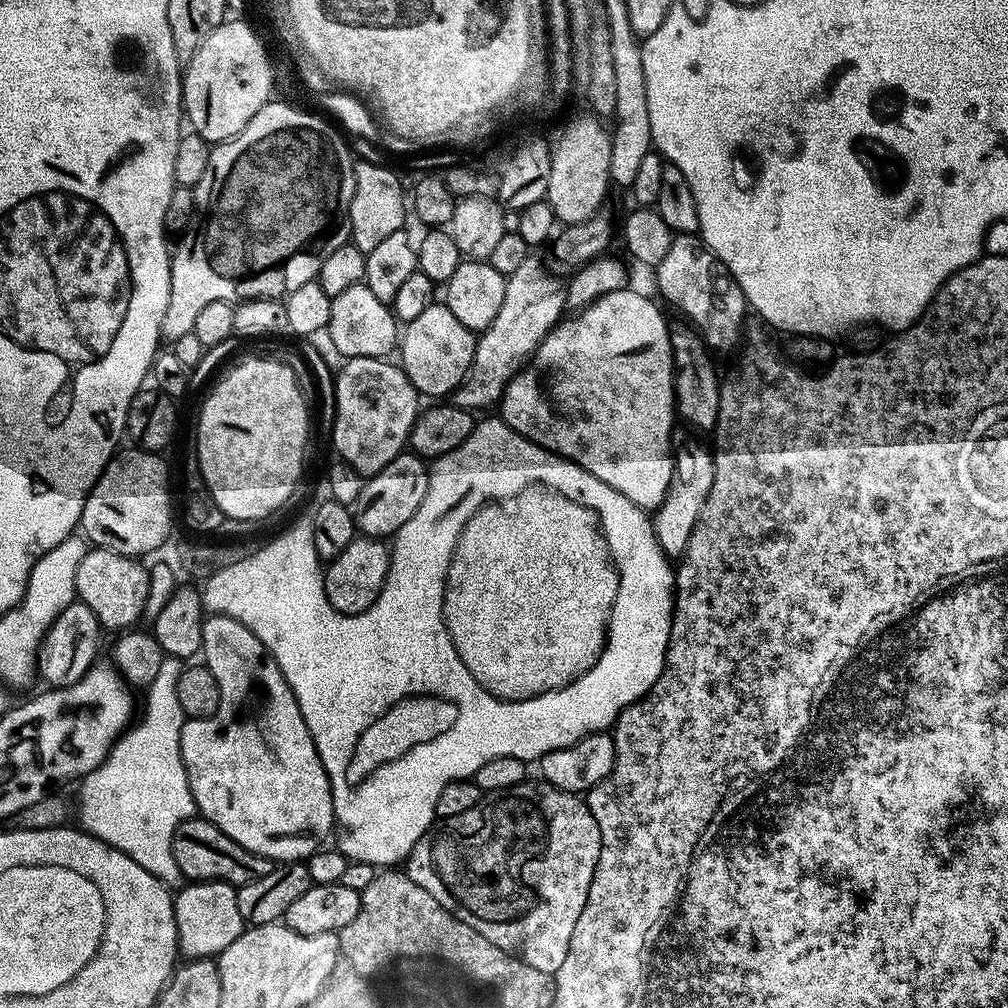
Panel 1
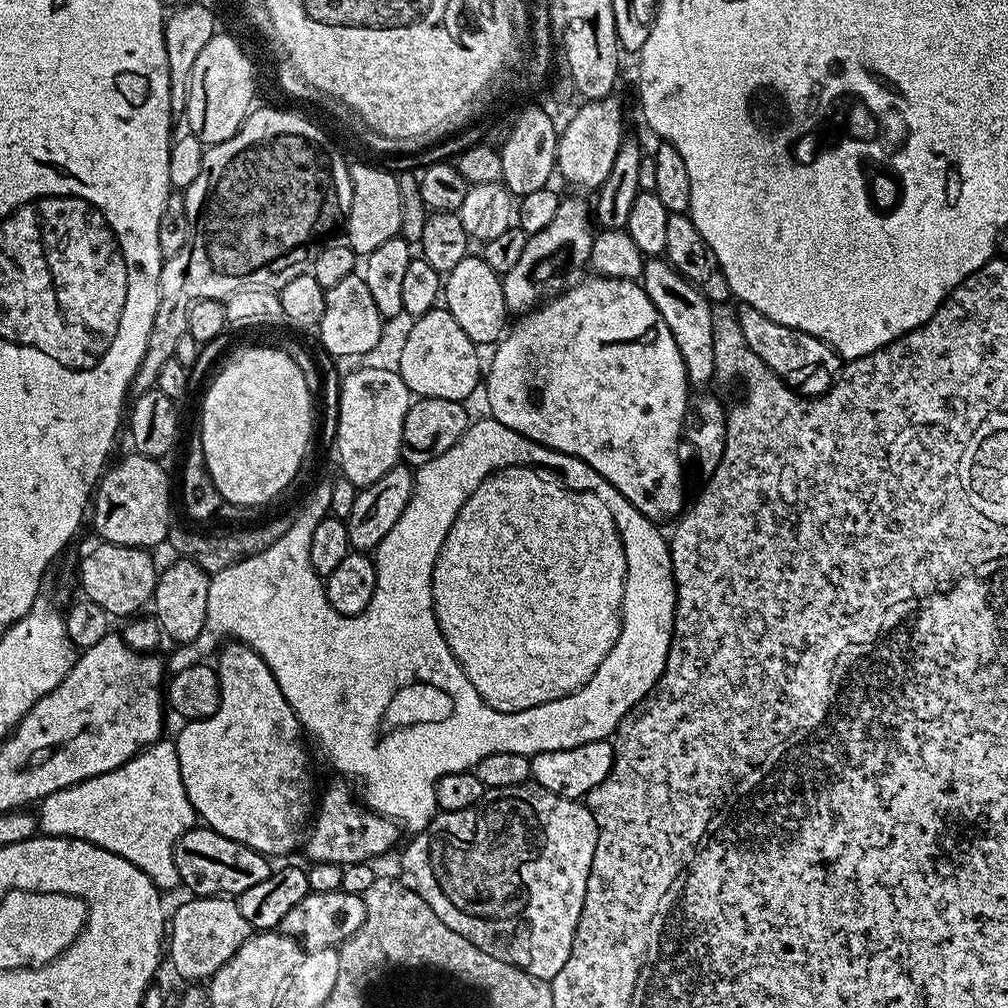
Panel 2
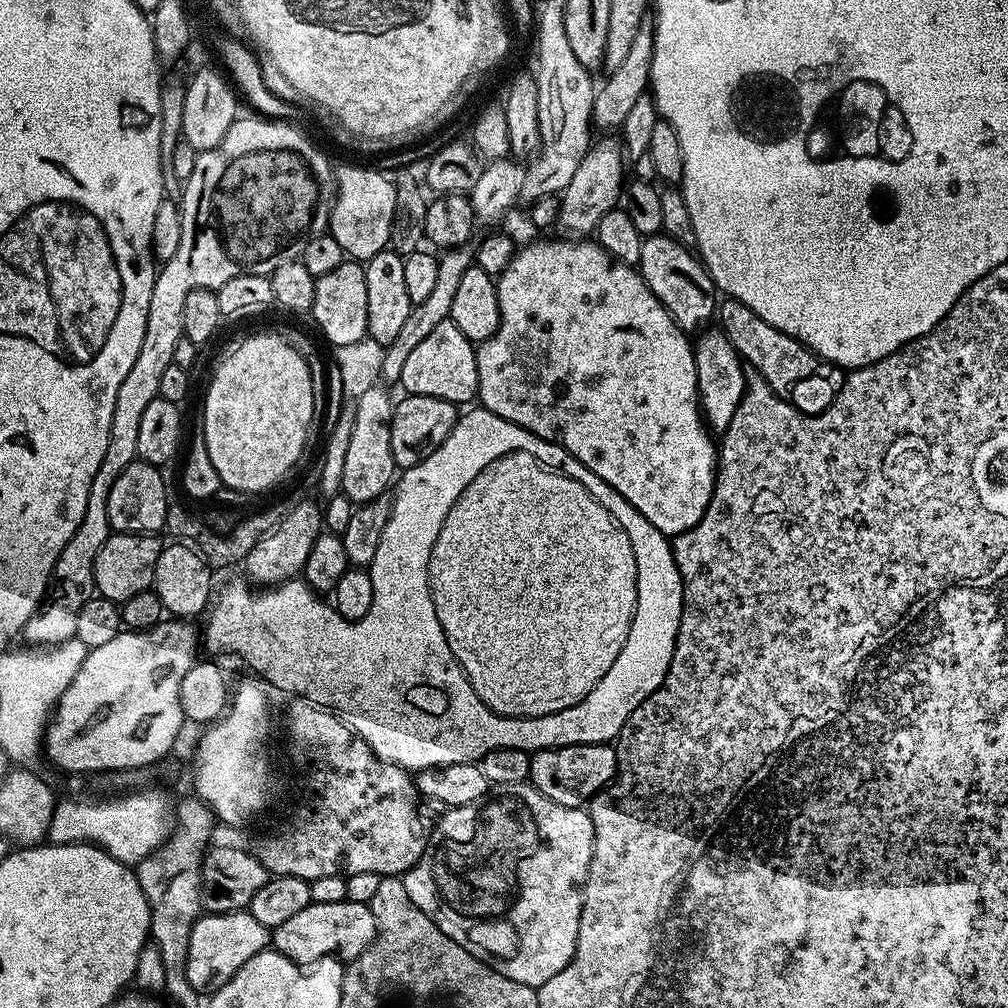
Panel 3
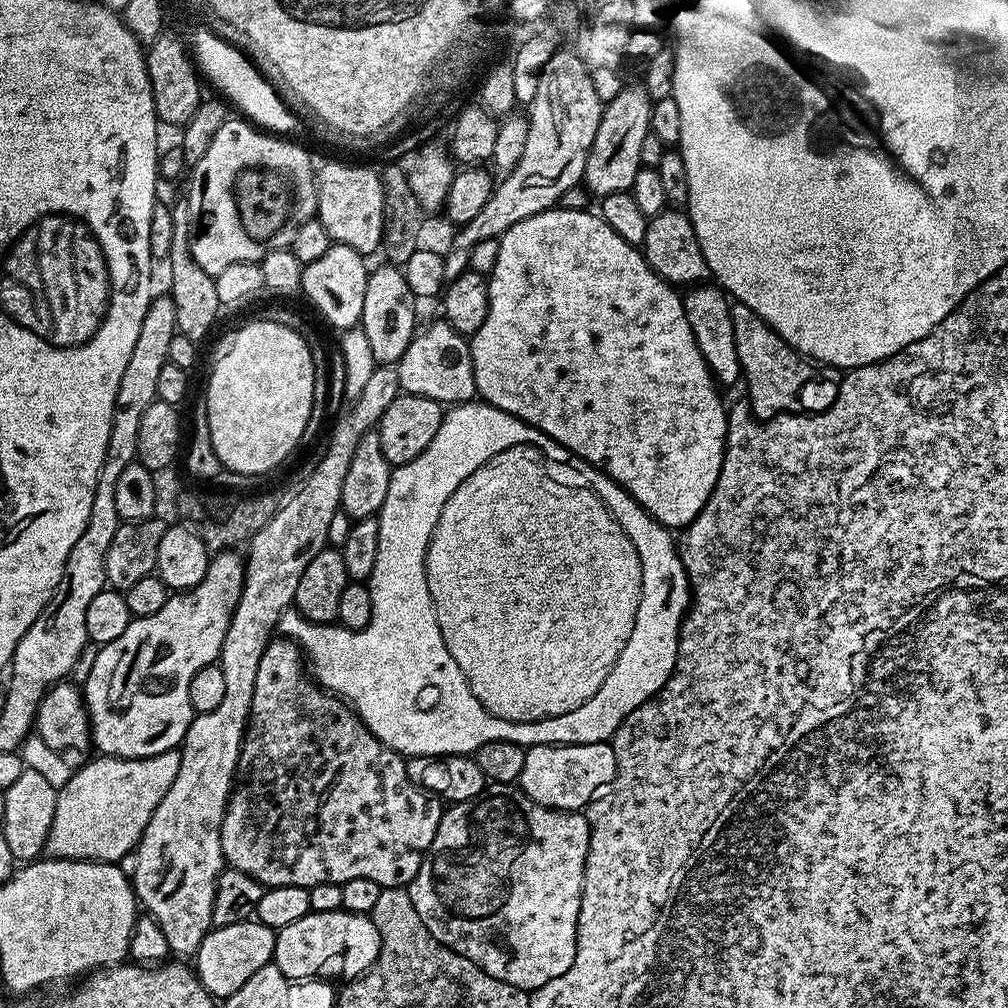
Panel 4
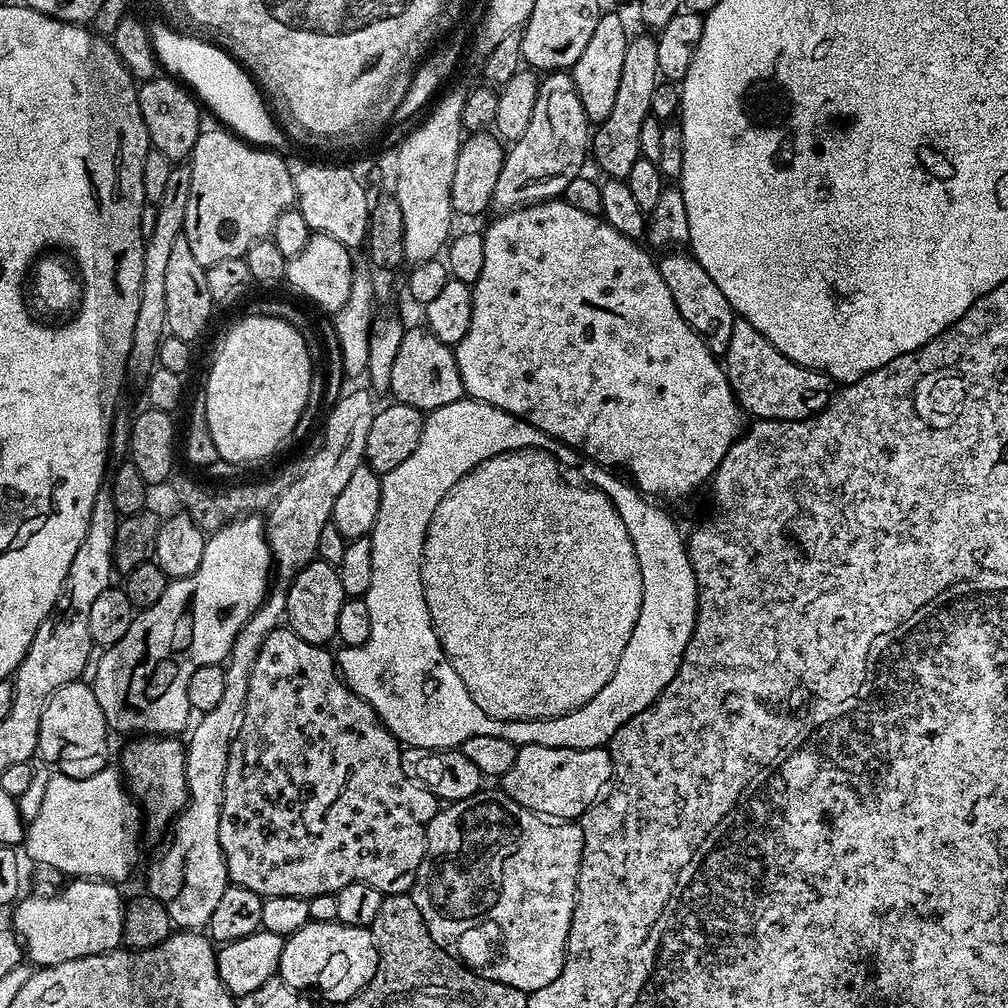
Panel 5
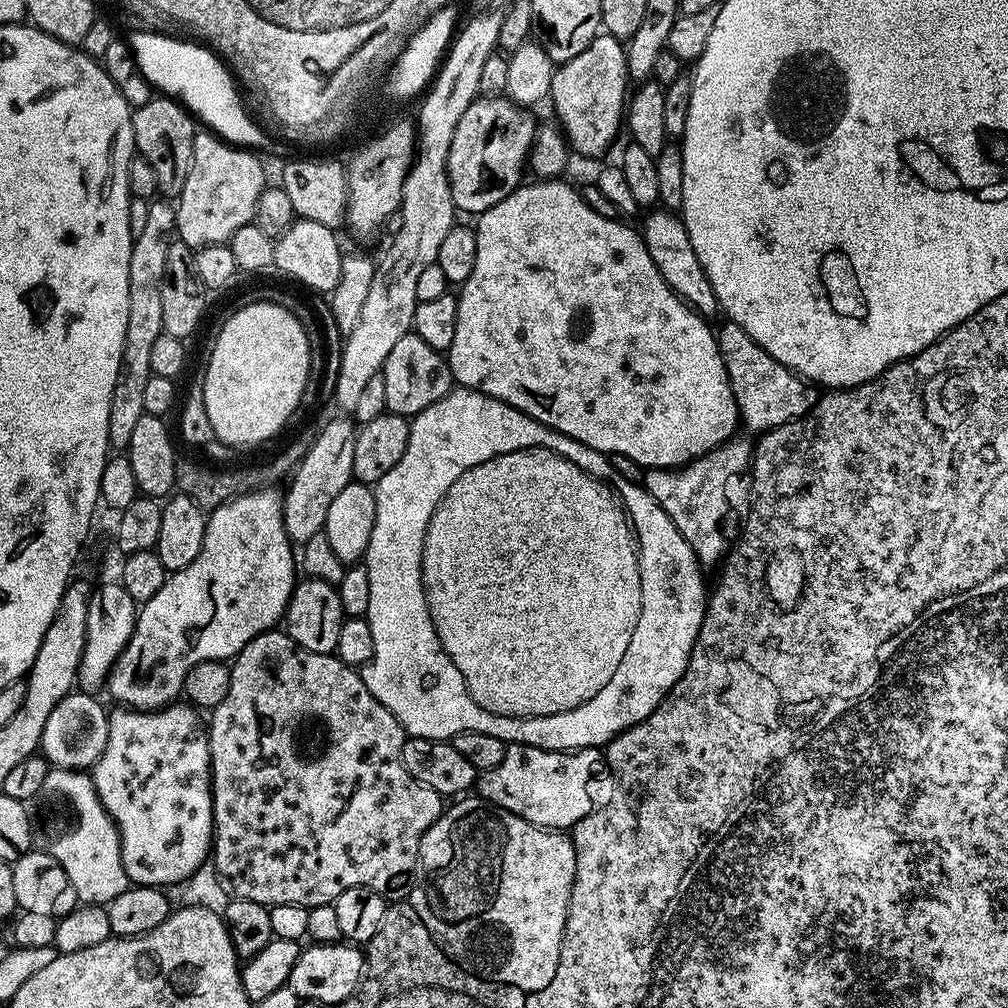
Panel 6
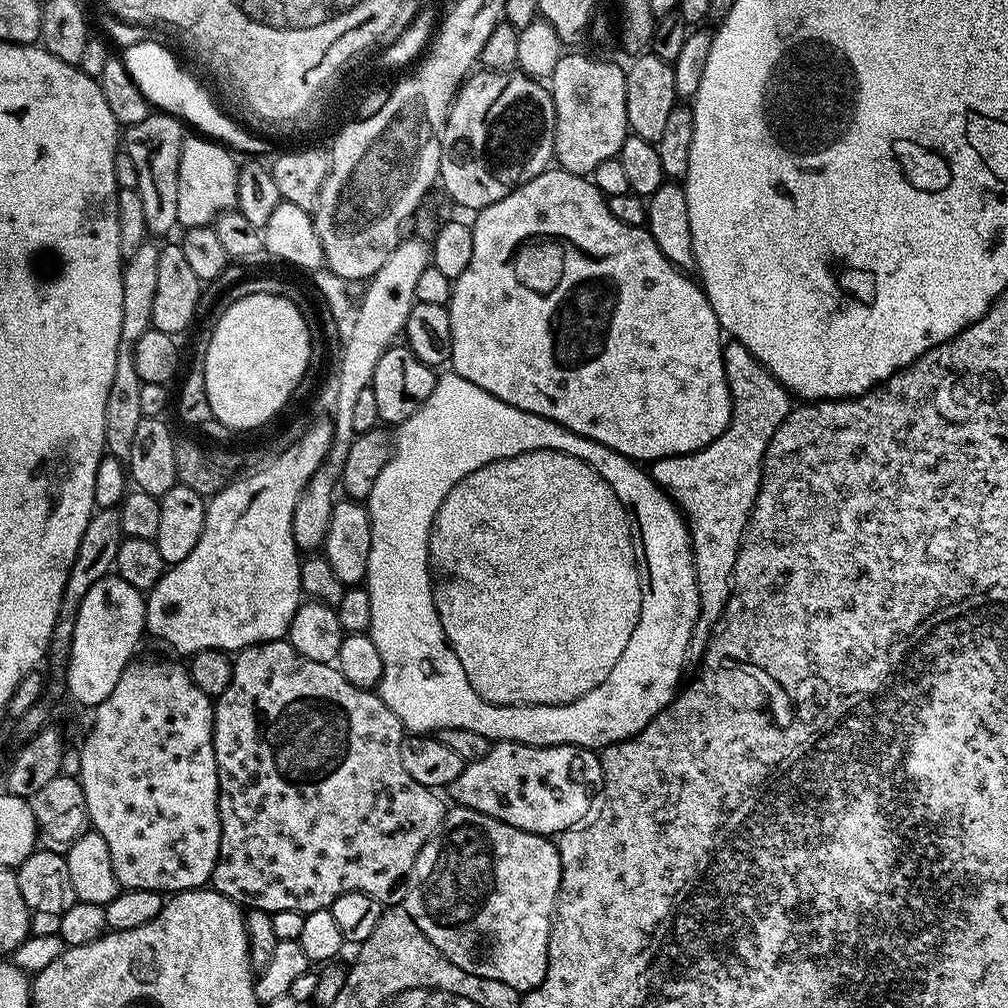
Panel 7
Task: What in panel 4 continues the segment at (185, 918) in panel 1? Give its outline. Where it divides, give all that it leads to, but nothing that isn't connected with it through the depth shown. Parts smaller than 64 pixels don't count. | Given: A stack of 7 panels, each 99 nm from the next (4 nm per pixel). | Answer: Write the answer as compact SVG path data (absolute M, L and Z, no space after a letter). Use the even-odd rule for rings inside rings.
M255 918L234 922L234 926L213 927L212 931L206 934L206 938L202 938L202 946L198 946L196 951L196 977L213 998L223 1002L230 994L234 994L234 990L245 985L254 974L258 974L262 966L273 963L275 940L276 932Z

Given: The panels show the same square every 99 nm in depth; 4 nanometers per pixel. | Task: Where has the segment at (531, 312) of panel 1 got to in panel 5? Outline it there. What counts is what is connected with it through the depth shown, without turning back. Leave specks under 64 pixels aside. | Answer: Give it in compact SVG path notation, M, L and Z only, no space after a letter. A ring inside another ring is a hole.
M633 35L628 42L626 58L622 61L622 74L618 77L618 91L614 98L614 106L604 120L599 121L597 130L590 140L590 156L608 178L626 178L630 174L630 166L641 159L640 135L642 122L650 115L650 97L662 82L658 70L658 46L656 36Z

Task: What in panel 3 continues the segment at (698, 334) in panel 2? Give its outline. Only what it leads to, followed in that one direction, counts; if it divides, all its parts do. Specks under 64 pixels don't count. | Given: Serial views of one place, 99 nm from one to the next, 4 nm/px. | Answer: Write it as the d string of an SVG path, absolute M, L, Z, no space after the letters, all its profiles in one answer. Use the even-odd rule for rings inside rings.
M657 234L645 236L638 265L640 277L672 315L685 334L695 333L709 323L718 312L718 289L704 267L699 255L689 245L679 244L674 238Z

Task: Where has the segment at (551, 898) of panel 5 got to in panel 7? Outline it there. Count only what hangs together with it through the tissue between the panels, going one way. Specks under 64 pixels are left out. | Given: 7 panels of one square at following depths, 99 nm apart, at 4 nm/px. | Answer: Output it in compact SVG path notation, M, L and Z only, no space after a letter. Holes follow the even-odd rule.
M452 806L445 811L440 829L428 839L426 846L422 846L422 850L416 859L416 870L410 877L411 887L407 889L406 895L403 897L402 906L410 914L410 918L414 918L418 930L422 930L422 934L426 934L428 941L447 960L454 962L454 966L458 966L475 976L501 980L503 984L509 984L517 992L523 994L531 992L546 978L548 939L552 933L552 918L556 914L556 891L560 888L561 878L560 850L555 839L539 836L526 830L518 830L518 826L510 826L506 822L502 822L498 818L490 818L490 814L482 814L478 810Z

